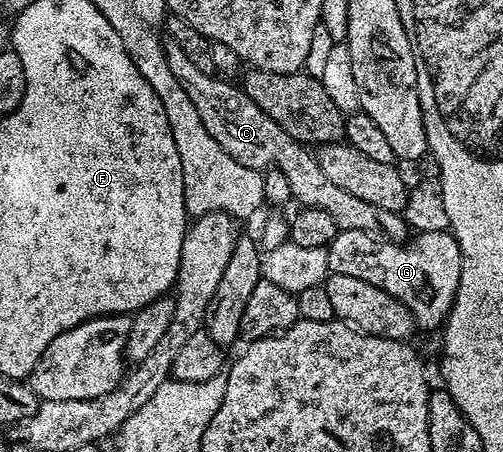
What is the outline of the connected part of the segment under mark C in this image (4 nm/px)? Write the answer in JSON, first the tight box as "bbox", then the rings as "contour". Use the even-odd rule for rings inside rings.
{"bbox":[163,40,410,242],"contour":[[[171,40],[165,41],[163,48],[166,64],[170,64],[170,72],[174,72],[174,80],[178,80],[178,84],[182,84],[182,92],[190,96],[190,104],[194,104],[206,132],[214,136],[214,140],[231,158],[249,166],[251,170],[280,170],[288,181],[291,197],[297,198],[301,207],[317,206],[329,213],[337,231],[371,230],[373,234],[390,238],[393,242],[402,242],[409,237],[410,227],[403,213],[366,204],[366,200],[358,200],[358,196],[346,192],[346,188],[338,188],[338,184],[334,184],[334,180],[322,172],[319,161],[311,154],[313,151],[292,139],[250,100],[250,96],[235,81],[215,73],[202,72],[202,68],[198,68],[192,58],[186,56],[186,52],[182,52],[182,48]]]}

